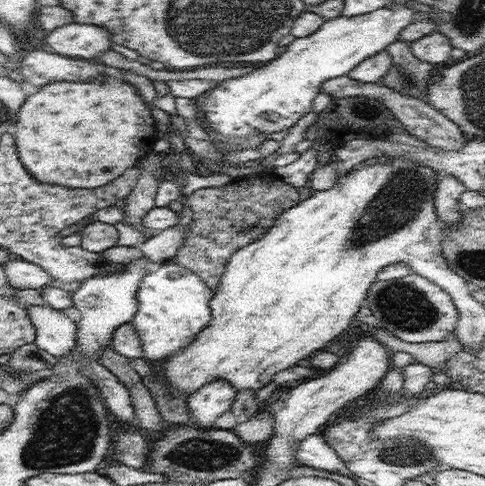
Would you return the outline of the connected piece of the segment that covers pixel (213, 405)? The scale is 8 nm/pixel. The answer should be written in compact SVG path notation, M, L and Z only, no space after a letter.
M209 381L187 396L186 404L193 412L196 423L209 430L219 415L231 408L236 391L229 381Z

